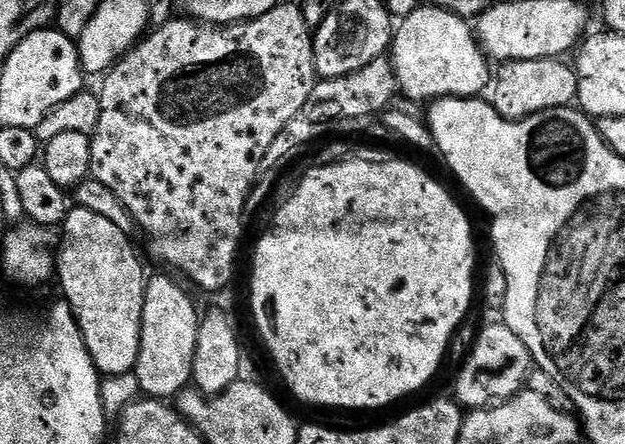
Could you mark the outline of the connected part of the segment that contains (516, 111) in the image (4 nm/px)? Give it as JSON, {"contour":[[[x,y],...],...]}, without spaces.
{"contour":[[[560,58],[502,62],[491,79],[491,102],[505,119],[526,119],[540,111],[568,107],[577,97],[577,72]]]}

